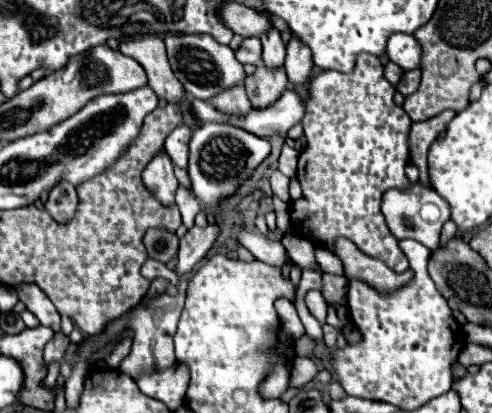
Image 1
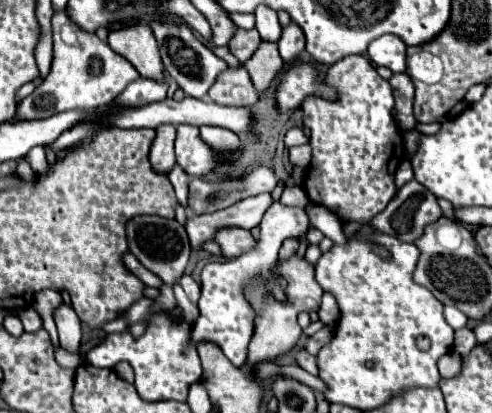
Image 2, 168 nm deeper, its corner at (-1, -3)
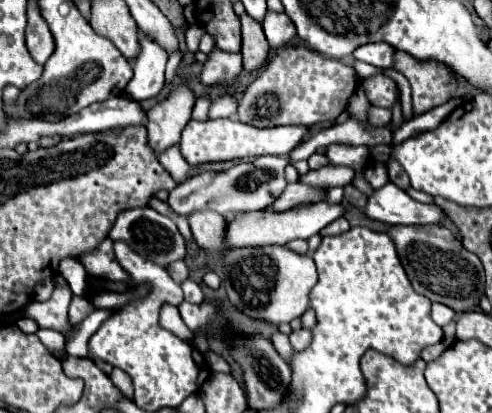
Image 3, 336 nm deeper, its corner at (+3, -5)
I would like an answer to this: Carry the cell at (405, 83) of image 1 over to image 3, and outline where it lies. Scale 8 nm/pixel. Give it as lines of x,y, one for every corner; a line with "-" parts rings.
374,75
370,79
364,79
364,91
376,107
392,109
394,103
400,99
398,85
386,75

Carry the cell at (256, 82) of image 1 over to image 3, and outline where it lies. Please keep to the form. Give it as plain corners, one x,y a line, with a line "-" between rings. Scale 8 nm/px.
244,13
240,17
240,21
242,21
242,49
240,49
240,55
244,59
244,69
250,73
250,71
260,69
268,61
270,47
268,47
268,41
264,37
262,25
256,25
252,21
252,17
248,17
248,13

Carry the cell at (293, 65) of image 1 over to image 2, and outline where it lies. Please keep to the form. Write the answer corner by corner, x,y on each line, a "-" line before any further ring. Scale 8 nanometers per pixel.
288,23
286,27
282,27
282,35
278,39
278,49
280,49
280,57
284,61
292,61
296,55
300,55
306,47
304,43
304,33
300,31
300,27
296,23

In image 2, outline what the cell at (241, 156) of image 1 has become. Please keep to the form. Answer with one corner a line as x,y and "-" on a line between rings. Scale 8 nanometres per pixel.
200,127
200,135
210,147
214,147
220,153
232,151
232,149
236,149
240,145
238,135
224,129
224,127

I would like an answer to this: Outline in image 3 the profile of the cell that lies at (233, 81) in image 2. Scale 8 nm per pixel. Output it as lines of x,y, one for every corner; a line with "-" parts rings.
214,51
204,63
202,85
204,87
216,87
216,85
228,87
240,77
240,73
242,73
242,55

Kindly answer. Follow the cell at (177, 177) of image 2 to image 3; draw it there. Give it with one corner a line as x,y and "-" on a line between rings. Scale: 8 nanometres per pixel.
174,145
172,149
166,149
164,153
160,153
158,159
176,183
184,183
190,177
190,165
184,161
184,157
180,157
178,145

